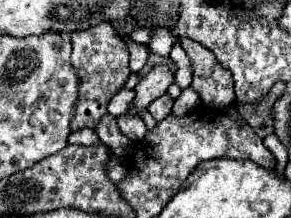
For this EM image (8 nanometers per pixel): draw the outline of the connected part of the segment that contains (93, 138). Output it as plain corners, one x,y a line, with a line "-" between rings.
83,129
83,131
73,131
69,135
69,143
75,143
75,145
93,145
97,143
99,137
93,129

